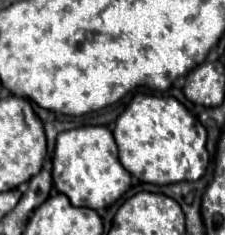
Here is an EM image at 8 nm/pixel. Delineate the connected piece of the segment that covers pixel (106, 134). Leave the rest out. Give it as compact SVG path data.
M83 126L61 132L53 154L53 186L65 194L73 206L91 210L107 208L117 202L129 188L131 174L117 158L117 144L107 126Z

